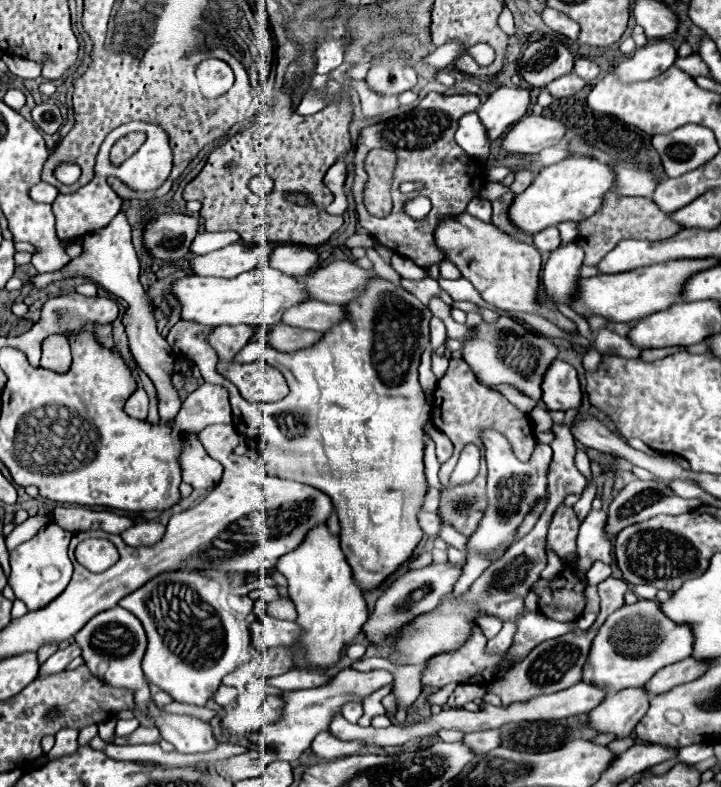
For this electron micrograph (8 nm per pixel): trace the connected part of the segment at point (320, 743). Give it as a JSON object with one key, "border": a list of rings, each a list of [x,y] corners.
{"border":[[[320,733],[312,741],[312,747],[310,747],[312,755],[316,759],[324,759],[324,761],[334,761],[334,759],[340,759],[340,757],[348,757],[348,755],[360,751],[360,749],[362,749],[360,743],[344,743],[344,741],[332,739],[326,733]]]}

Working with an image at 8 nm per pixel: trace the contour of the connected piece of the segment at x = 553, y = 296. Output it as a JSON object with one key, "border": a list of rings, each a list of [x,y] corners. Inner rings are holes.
{"border":[[[574,241],[550,253],[550,259],[546,261],[542,271],[542,281],[552,303],[570,305],[570,299],[576,291],[576,279],[580,277],[578,269],[582,265],[582,259],[584,251]]]}

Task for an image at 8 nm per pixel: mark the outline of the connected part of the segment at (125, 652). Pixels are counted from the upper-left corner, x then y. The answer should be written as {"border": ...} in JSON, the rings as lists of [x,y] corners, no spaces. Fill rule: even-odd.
{"border":[[[112,607],[108,611],[98,613],[96,617],[92,617],[82,627],[82,631],[76,635],[76,643],[80,645],[84,663],[88,665],[92,675],[98,677],[100,681],[108,683],[110,687],[130,689],[134,693],[136,719],[140,721],[142,727],[152,727],[154,721],[146,709],[150,703],[150,685],[142,671],[142,659],[146,653],[148,637],[146,637],[146,631],[144,631],[140,619],[136,615],[132,615],[130,611],[124,611],[124,607]]]}

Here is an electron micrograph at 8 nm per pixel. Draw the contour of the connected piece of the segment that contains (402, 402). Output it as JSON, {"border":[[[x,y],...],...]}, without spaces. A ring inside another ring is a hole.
{"border":[[[378,277],[370,279],[364,293],[344,307],[344,319],[330,327],[322,339],[310,347],[292,353],[274,353],[274,349],[262,345],[262,341],[250,341],[234,357],[236,363],[266,361],[268,365],[278,367],[284,375],[290,390],[288,395],[278,403],[260,407],[242,403],[238,387],[218,373],[216,365],[220,359],[216,351],[206,345],[205,340],[206,333],[214,327],[178,321],[166,339],[176,355],[184,355],[198,365],[206,381],[224,385],[228,389],[234,427],[244,437],[252,437],[254,433],[254,437],[264,441],[262,451],[258,451],[254,459],[260,461],[262,457],[262,463],[270,475],[312,485],[332,499],[342,527],[342,551],[348,565],[352,567],[356,585],[366,593],[376,589],[404,561],[408,561],[424,537],[424,531],[418,523],[418,513],[428,493],[424,475],[424,423],[430,419],[430,405],[426,403],[424,391],[418,383],[418,365],[420,355],[430,343],[428,323],[432,313],[426,305],[422,309],[422,303],[418,303],[412,293]]]}

